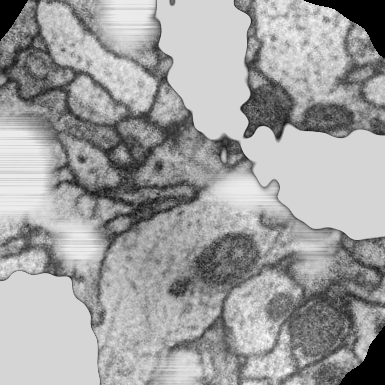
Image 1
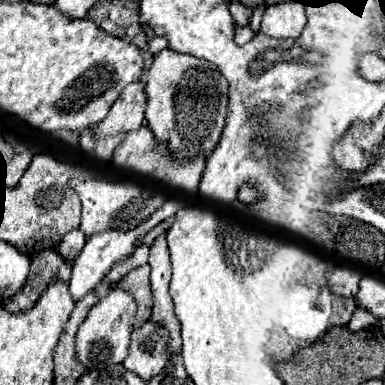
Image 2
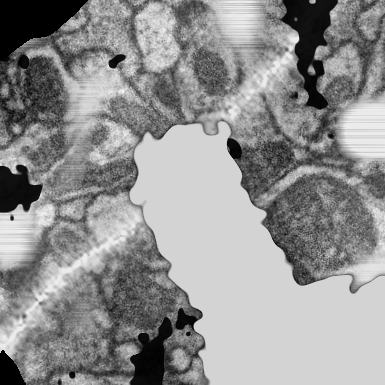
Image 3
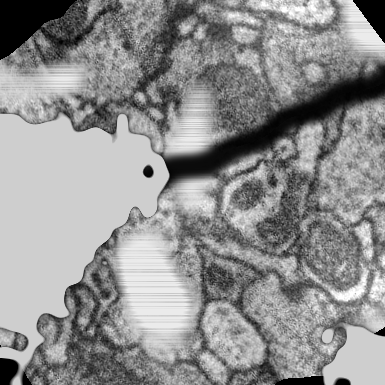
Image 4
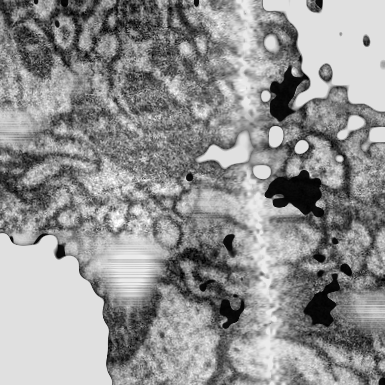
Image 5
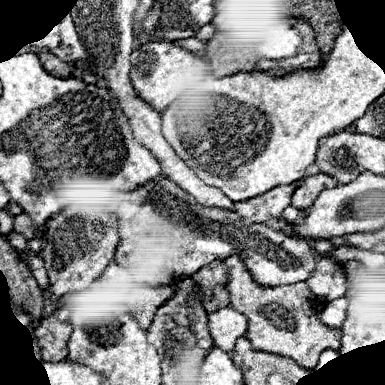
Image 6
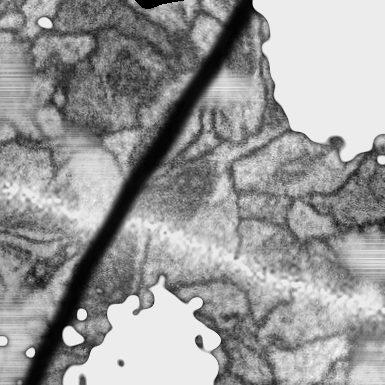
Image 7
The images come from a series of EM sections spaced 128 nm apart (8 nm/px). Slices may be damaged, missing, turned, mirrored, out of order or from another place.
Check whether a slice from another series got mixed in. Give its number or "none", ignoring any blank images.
5

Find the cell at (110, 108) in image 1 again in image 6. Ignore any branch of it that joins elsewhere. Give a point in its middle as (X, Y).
(226, 324)

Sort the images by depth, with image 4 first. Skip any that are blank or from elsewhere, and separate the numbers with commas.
4, 3, 7, 6, 2, 1

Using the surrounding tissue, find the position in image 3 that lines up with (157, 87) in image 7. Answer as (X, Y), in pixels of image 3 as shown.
(123, 280)

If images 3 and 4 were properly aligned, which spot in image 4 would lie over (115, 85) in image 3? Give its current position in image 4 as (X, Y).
(270, 277)

